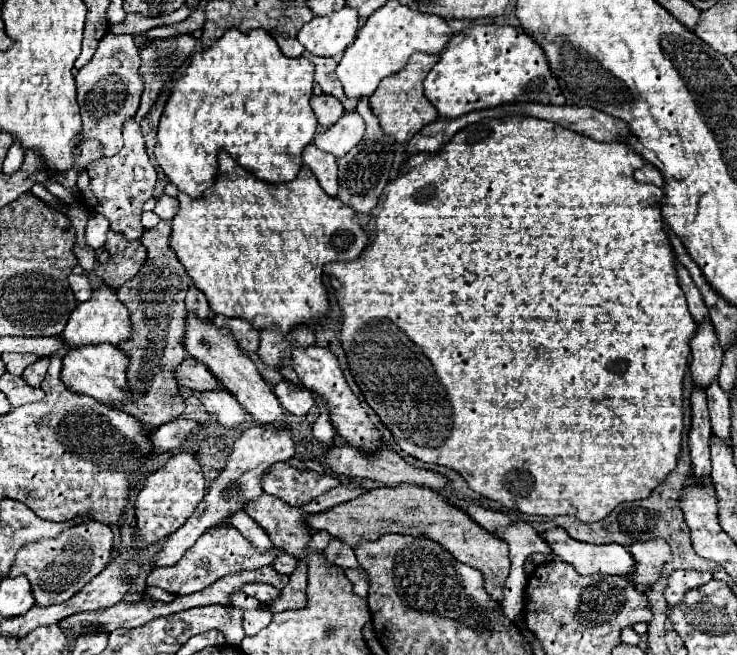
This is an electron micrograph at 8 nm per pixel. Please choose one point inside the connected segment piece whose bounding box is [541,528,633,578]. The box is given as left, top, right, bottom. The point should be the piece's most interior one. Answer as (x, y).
(586, 558)

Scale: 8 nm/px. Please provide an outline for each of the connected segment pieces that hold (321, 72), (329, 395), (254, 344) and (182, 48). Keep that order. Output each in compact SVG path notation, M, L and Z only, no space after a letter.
M303 52L303 56L309 58L309 60L315 64L315 82L323 88L323 92L339 98L339 100L343 102L343 106L347 106L347 96L345 96L345 92L343 92L341 82L339 82L337 76L335 76L335 66L337 66L337 62L335 62L333 58L315 56L315 54L311 54L311 52Z
M307 346L307 348L295 348L291 352L291 368L297 372L299 382L309 388L311 392L323 396L329 412L331 412L331 422L337 430L337 434L347 440L349 444L355 444L359 448L363 448L365 452L375 452L377 448L381 448L381 432L371 424L369 416L365 414L365 410L359 404L359 398L349 390L341 370L339 370L339 362L335 358L335 354L327 348L321 346Z
M239 318L229 320L229 328L231 328L231 334L235 336L235 340L239 342L239 346L245 352L257 352L257 348L259 348L259 330L255 330L247 320L239 320Z
M191 34L165 38L165 40L153 40L149 42L149 48L141 48L141 76L145 82L145 90L141 96L141 106L135 114L137 122L147 116L151 106L155 104L159 90L165 86L167 80L173 78L173 74L183 66L183 62L193 54L195 38Z

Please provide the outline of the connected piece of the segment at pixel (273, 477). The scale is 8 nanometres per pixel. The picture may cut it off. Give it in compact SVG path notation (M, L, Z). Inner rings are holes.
M285 462L273 464L261 478L261 488L267 494L277 496L279 500L295 508L309 504L317 496L325 494L329 488L335 488L337 484L339 480L329 474L319 474L313 470L297 470Z

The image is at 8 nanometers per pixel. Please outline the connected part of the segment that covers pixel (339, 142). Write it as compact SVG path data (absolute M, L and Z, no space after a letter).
M353 112L353 114L343 114L341 120L337 120L337 124L333 124L331 128L319 130L313 142L317 144L317 148L341 158L355 144L361 142L363 134L365 134L365 122L357 112Z

